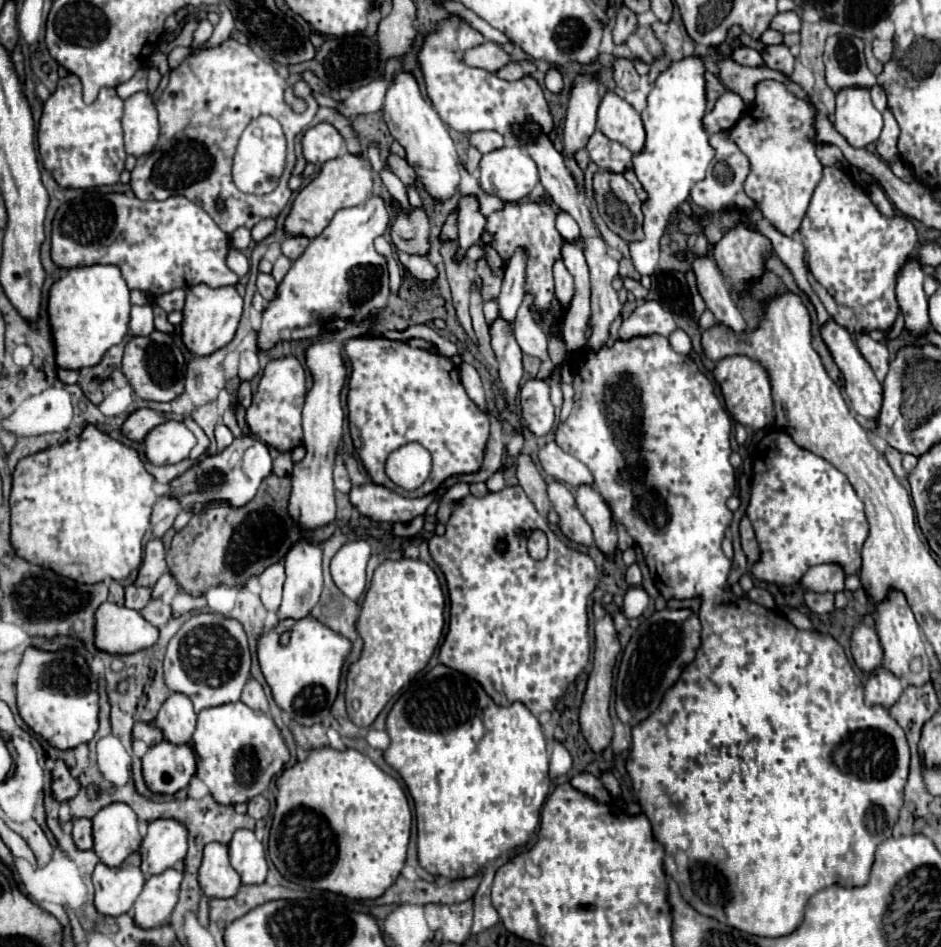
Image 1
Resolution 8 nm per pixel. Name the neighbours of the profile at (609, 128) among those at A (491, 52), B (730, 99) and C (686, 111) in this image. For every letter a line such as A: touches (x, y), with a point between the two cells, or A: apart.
A: apart
B: apart
C: touches (645, 134)

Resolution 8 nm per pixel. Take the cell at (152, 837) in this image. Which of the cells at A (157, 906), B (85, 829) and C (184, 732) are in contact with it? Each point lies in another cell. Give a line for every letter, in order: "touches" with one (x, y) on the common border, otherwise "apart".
A: touches (162, 871)
B: apart
C: apart

